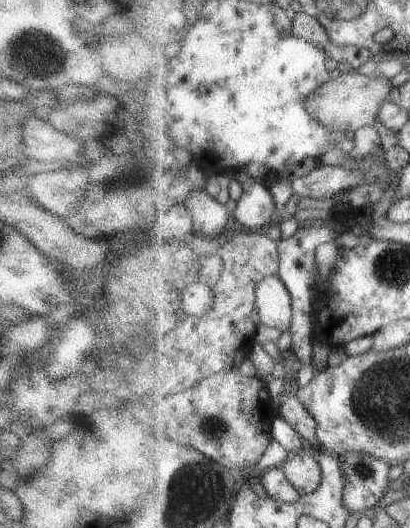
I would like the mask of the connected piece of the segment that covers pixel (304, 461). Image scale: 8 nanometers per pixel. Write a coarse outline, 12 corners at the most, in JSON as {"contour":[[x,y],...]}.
{"contour":[[314,451],[282,467],[302,495],[315,492],[325,472]]}

